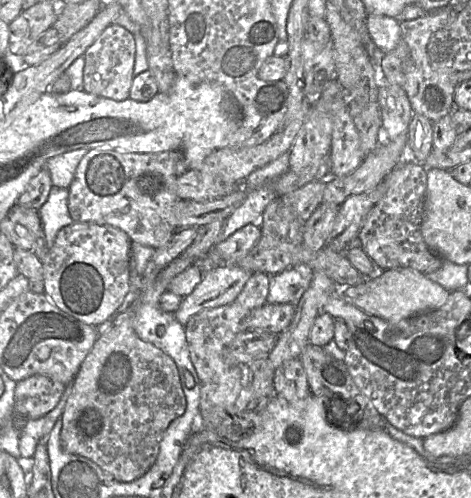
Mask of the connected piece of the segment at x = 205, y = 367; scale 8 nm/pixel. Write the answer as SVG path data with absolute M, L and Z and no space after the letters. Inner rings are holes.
M262 272L253 273L234 301L227 305L204 309L193 315L185 324L190 359L202 385L216 381L231 367L225 363L222 352L240 332L240 324L249 312L266 303L270 277Z

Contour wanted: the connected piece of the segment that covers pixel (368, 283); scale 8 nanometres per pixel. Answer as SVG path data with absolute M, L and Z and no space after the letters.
M404 268L384 271L377 278L365 279L360 285L340 289L340 293L345 301L370 315L397 321L440 308L446 303L450 292L426 275Z

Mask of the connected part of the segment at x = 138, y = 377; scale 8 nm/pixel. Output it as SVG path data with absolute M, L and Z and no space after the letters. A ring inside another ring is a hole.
M125 319L118 326L112 326L99 334L93 347L80 365L74 378L73 389L68 397L63 414L60 443L64 452L86 457L96 463L103 471L114 477L117 481L131 482L143 476L156 462L160 451L160 442L169 424L182 416L186 409L186 398L180 384L178 368L174 360L161 349L149 342L141 340L135 333L132 321Z

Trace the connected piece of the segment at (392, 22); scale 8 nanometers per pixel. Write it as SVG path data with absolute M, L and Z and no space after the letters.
M367 14L366 27L378 50L385 54L392 51L400 39L400 22L385 15Z

